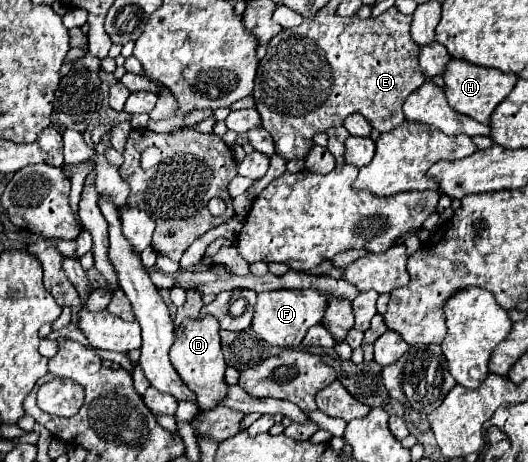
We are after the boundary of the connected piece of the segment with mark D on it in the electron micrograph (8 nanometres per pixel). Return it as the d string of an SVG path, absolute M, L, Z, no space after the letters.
M212 314L186 318L178 328L174 328L174 344L170 348L170 360L180 378L198 396L198 406L202 410L218 406L218 400L226 396L226 382L224 382L226 362L220 346L220 324Z

